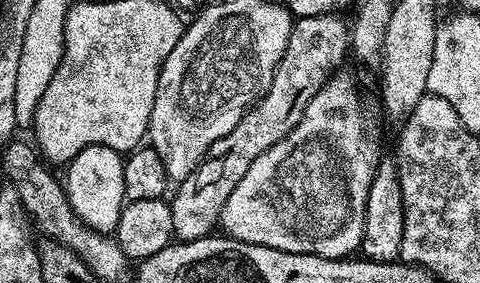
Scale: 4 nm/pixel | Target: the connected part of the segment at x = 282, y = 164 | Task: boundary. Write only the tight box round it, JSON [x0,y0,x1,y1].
[220,72,384,259]

